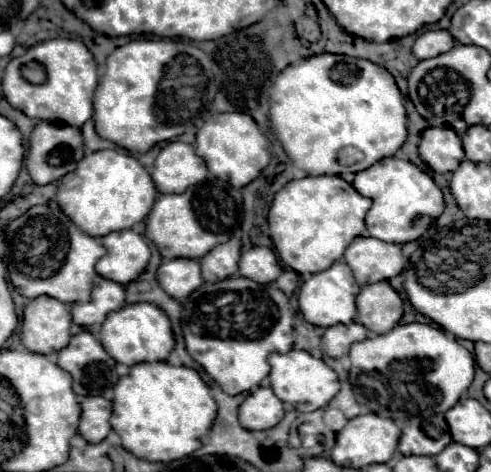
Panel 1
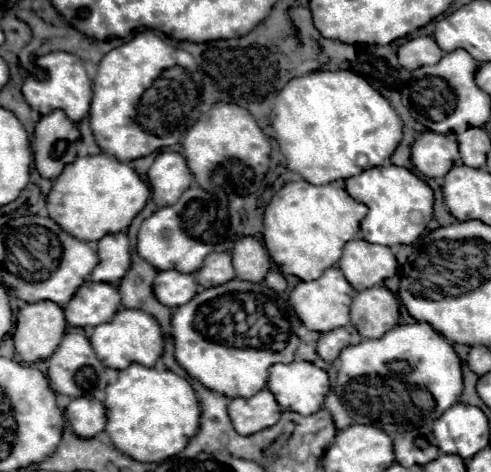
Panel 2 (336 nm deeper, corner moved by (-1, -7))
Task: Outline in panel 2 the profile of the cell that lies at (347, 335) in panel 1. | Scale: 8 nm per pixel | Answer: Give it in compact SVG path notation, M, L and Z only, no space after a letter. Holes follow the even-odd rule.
M344 326L344 328L336 328L336 330L330 330L330 332L324 332L320 334L318 338L318 344L316 344L316 352L322 360L326 362L334 362L340 354L342 348L350 346L350 344L358 344L362 338L360 334L350 328L350 326Z

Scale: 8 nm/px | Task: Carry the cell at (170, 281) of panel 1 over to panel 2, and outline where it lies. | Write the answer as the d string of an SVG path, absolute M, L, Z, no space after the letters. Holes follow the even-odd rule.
M176 270L158 272L154 280L154 294L164 306L178 308L196 294L196 280L192 274L182 274Z

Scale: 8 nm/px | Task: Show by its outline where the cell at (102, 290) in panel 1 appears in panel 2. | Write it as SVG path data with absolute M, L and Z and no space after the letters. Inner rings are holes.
M84 282L68 302L64 314L70 326L84 328L112 320L120 306L120 292L114 284Z

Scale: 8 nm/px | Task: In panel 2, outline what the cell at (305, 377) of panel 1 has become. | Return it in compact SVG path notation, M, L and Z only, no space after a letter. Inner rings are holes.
M294 360L270 368L268 388L284 410L308 416L322 408L330 392L330 380L328 374L312 362Z

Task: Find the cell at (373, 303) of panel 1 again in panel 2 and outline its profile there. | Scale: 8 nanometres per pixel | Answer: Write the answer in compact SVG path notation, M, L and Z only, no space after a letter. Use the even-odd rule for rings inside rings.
M382 284L358 292L352 300L350 320L362 338L384 336L398 324L398 300Z

